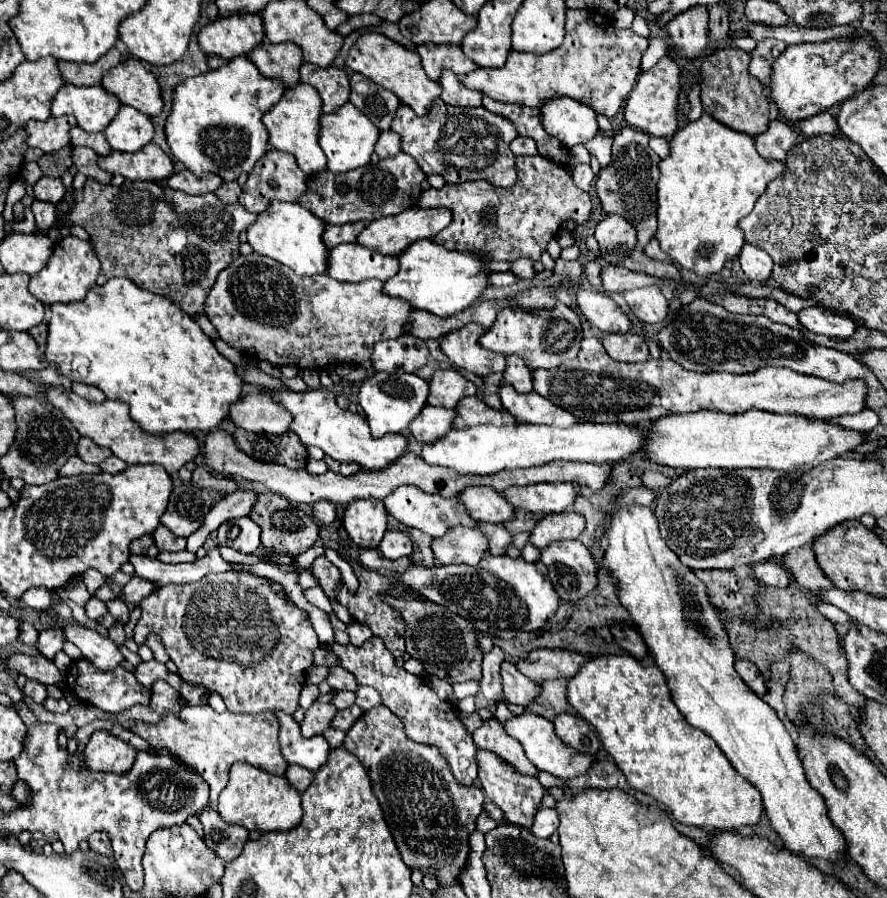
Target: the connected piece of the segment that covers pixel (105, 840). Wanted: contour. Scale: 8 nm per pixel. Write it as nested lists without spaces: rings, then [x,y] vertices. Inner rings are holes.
[[[93,833],[91,837],[89,837],[89,847],[93,849],[93,851],[101,851],[101,853],[113,853],[111,851],[111,841],[109,841],[109,837],[107,837],[107,833]]]

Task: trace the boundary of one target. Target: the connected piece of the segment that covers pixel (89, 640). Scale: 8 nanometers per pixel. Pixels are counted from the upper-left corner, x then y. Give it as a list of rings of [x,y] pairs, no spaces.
[[[73,623],[65,627],[65,635],[69,635],[69,641],[75,643],[81,649],[83,657],[89,659],[99,671],[113,671],[125,661],[119,647],[109,637],[99,635],[95,629],[85,629]]]

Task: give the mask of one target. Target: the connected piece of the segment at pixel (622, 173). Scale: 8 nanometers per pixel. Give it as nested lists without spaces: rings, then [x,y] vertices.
[[[631,127],[621,129],[613,139],[613,161],[607,167],[601,167],[595,179],[595,191],[601,201],[601,207],[607,215],[621,215],[637,229],[637,245],[629,259],[623,261],[623,267],[629,271],[653,275],[661,281],[661,293],[671,301],[675,297],[677,283],[681,283],[679,269],[659,269],[659,261],[643,253],[645,245],[657,231],[657,179],[659,179],[659,155],[649,147],[649,135]]]

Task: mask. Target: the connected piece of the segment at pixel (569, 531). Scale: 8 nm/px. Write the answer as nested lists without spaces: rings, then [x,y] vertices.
[[[575,511],[551,513],[551,515],[545,515],[543,519],[537,521],[529,541],[535,547],[543,549],[553,541],[577,539],[583,529],[585,529],[585,519],[579,513],[575,513]]]

